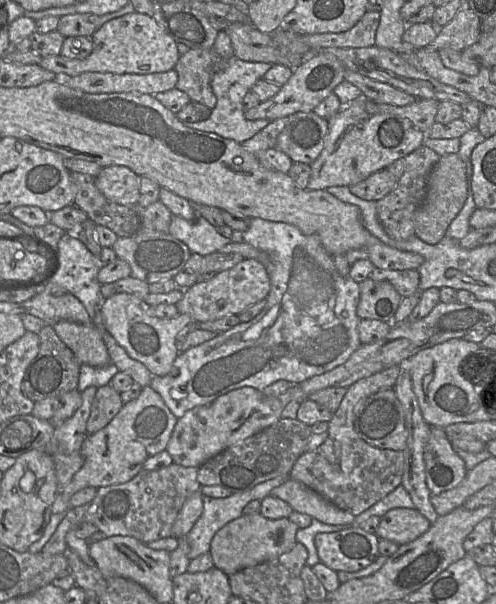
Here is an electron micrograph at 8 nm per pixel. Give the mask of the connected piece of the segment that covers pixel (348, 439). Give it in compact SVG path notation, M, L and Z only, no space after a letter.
M392 366L349 386L339 408L328 422L327 439L315 450L307 451L298 458L289 479L303 483L355 517L401 485L404 452L374 447L362 440L354 428L355 415L363 401L379 390L394 388L399 372L399 366Z

